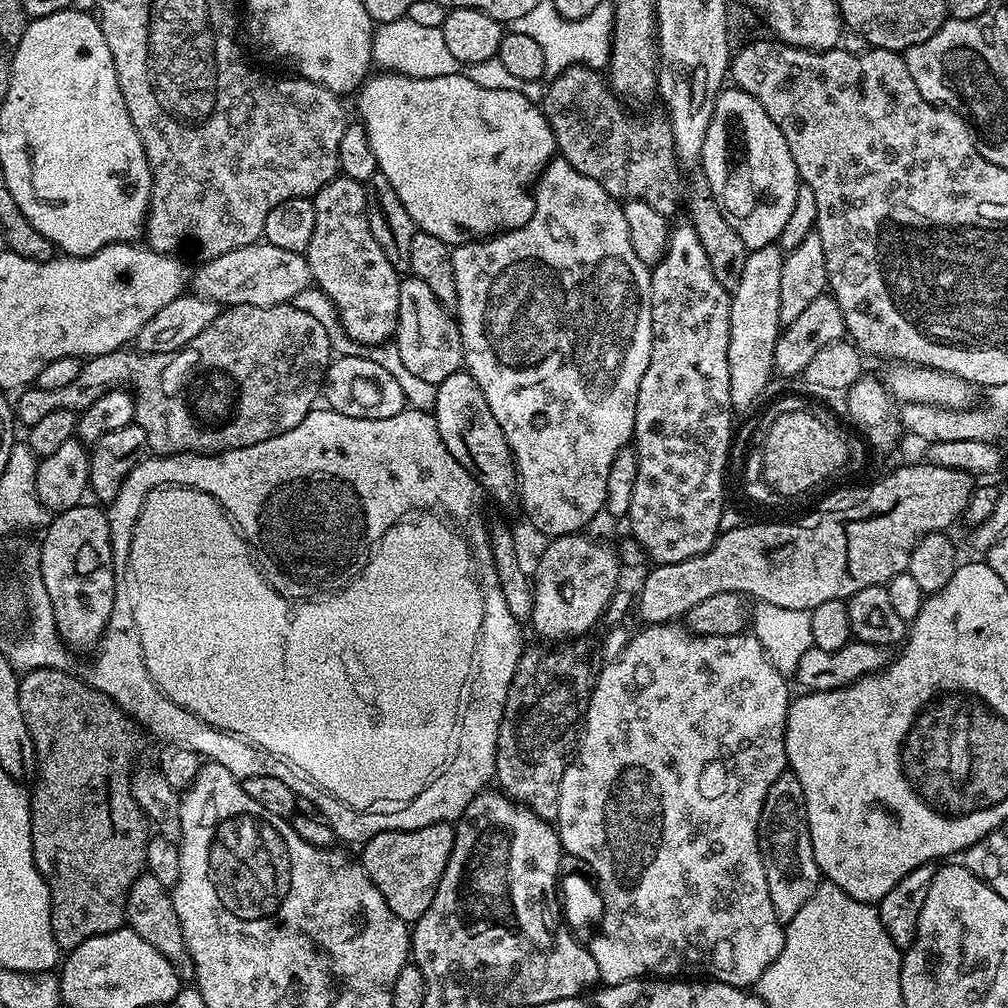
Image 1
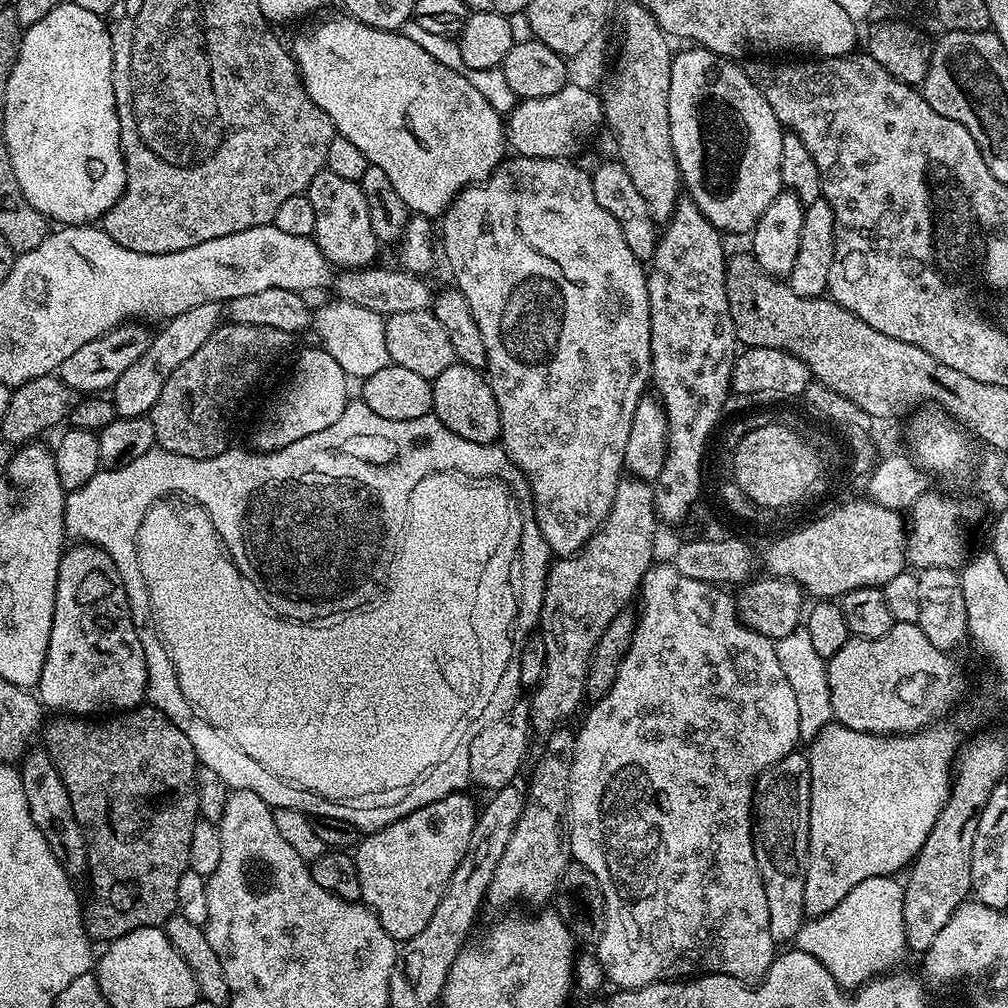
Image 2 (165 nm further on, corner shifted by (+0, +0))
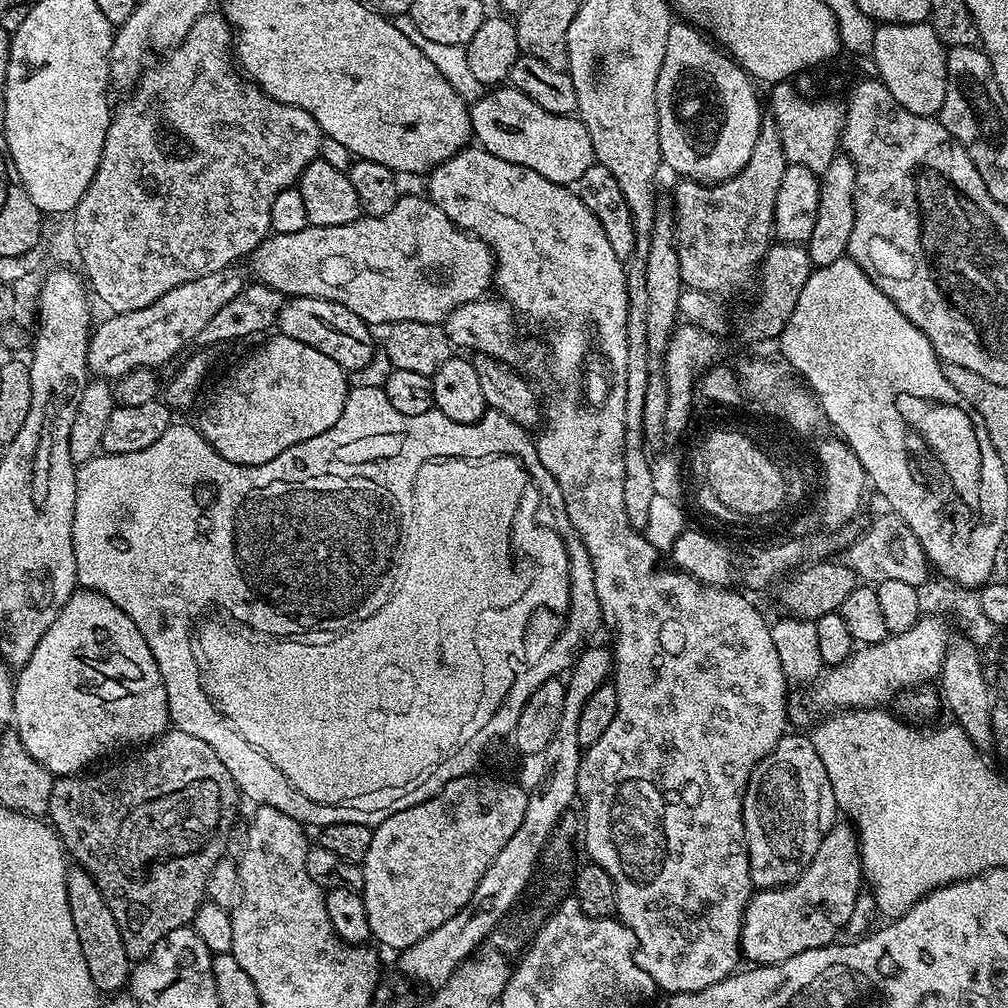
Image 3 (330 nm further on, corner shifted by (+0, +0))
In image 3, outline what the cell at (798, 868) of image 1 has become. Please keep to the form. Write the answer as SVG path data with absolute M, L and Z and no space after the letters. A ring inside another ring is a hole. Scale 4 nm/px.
M785 734L778 746L750 774L750 782L744 791L744 840L748 844L750 878L756 890L785 888L793 884L810 866L814 854L818 854L822 827L820 828L820 803L829 787L826 766L814 750L814 742L807 735Z

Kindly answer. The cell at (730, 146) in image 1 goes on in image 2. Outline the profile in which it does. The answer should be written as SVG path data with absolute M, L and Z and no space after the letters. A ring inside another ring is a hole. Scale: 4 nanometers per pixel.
M699 46L685 48L688 48L685 52L677 51L673 55L672 65L670 66L670 142L674 146L674 154L680 167L680 178L683 187L686 189L687 195L692 197L701 214L713 226L720 229L721 233L751 233L752 229L756 227L758 218L762 218L762 214L766 214L766 210L772 205L774 198L778 198L778 194L782 190L780 167L782 166L782 138L784 137L785 129L780 127L774 110L770 110L770 102L766 102L766 98L758 90L758 86L754 86L754 82L748 77L747 71L741 65L740 68L736 65L739 63L735 59L714 54L709 48Z

